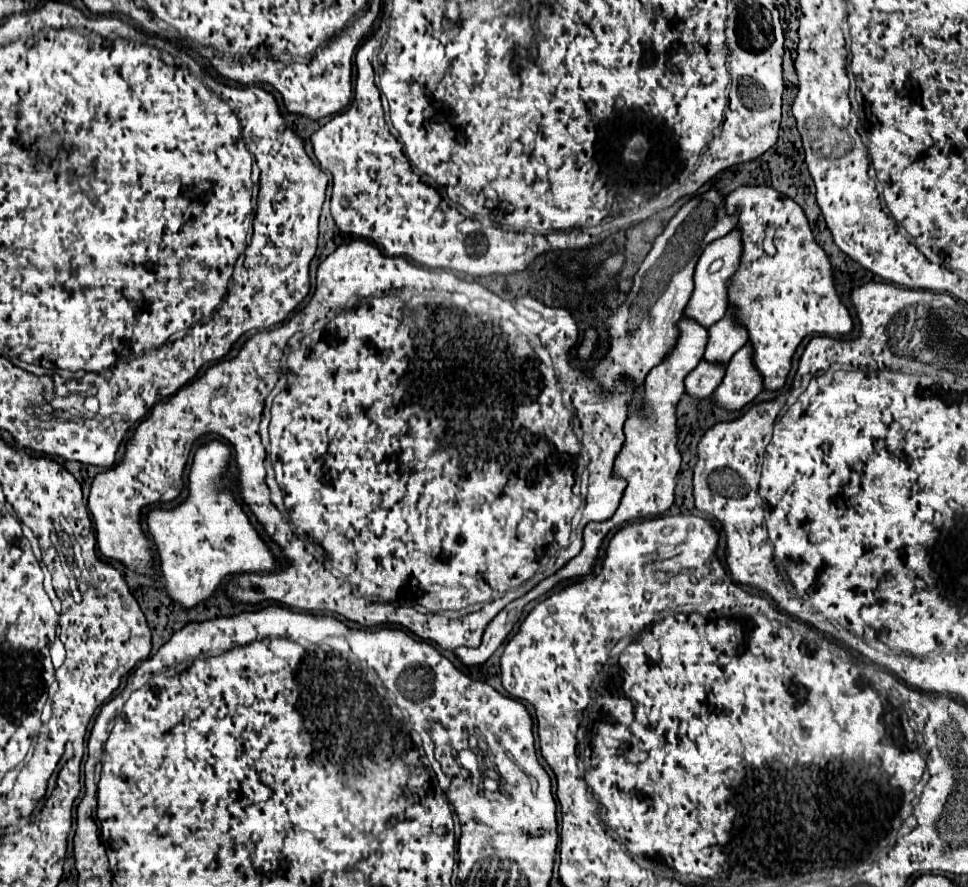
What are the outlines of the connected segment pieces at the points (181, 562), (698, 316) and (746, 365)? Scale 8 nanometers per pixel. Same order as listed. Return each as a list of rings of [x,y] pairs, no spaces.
[[[224,442],[200,446],[190,468],[190,496],[178,508],[166,512],[152,508],[148,514],[148,530],[160,554],[160,572],[164,588],[174,602],[192,608],[208,600],[230,576],[244,572],[268,572],[278,566],[268,546],[258,538],[248,516],[224,486],[222,474],[228,468],[230,448]]]
[[[732,230],[728,236],[718,238],[710,246],[704,248],[704,252],[696,264],[696,272],[694,272],[694,292],[684,310],[686,318],[696,320],[704,328],[710,328],[714,322],[718,322],[726,314],[726,288],[728,288],[730,276],[738,268],[738,260],[742,254],[740,246],[742,246],[742,242],[738,236],[738,230]]]
[[[742,346],[726,366],[724,380],[712,394],[712,404],[726,412],[738,412],[760,392],[762,380],[754,372],[754,364],[750,364],[750,348]]]

